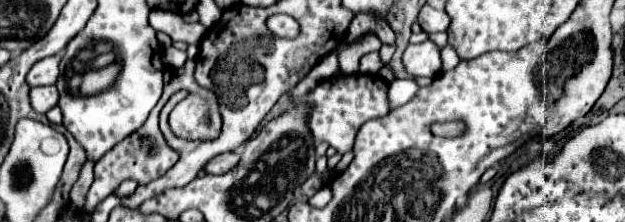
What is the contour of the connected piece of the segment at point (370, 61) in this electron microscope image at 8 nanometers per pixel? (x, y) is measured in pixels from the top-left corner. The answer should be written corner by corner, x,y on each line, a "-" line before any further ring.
366,53
366,55
360,59
360,73
378,75
380,67
382,67
382,61
380,61
378,53

